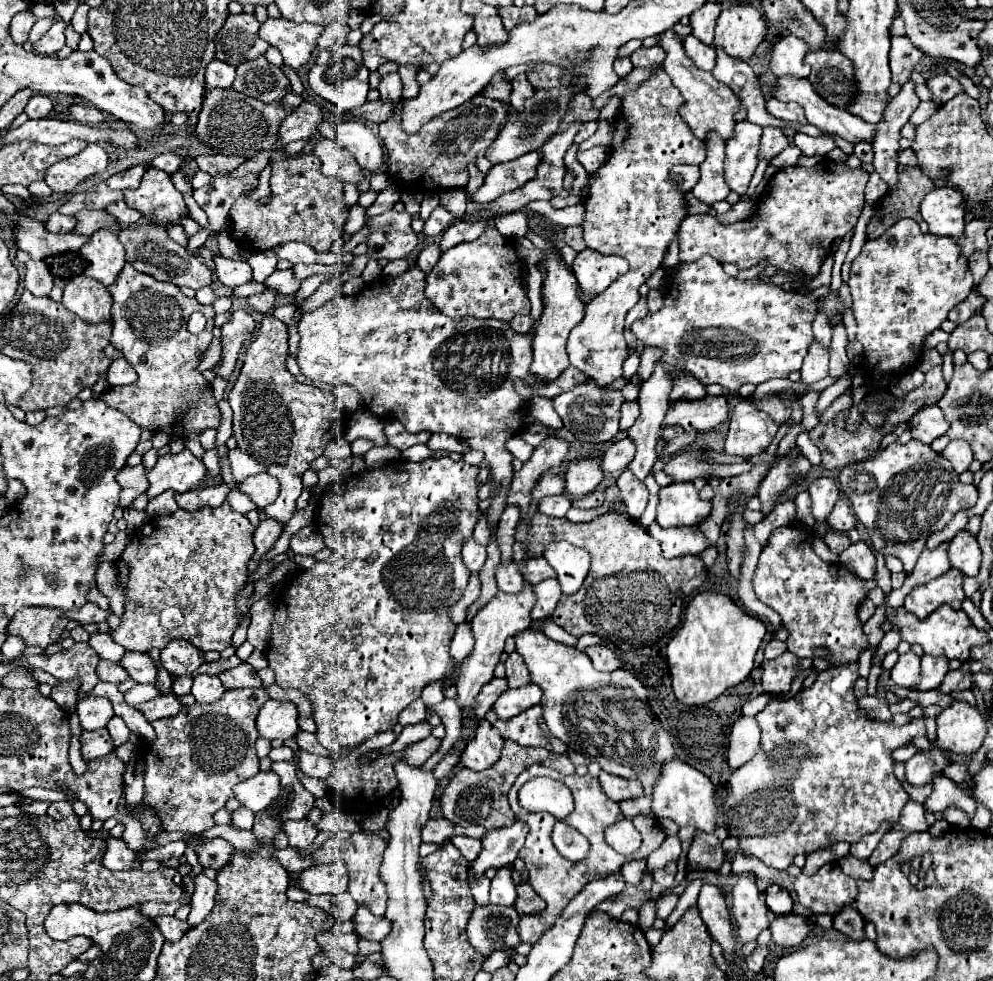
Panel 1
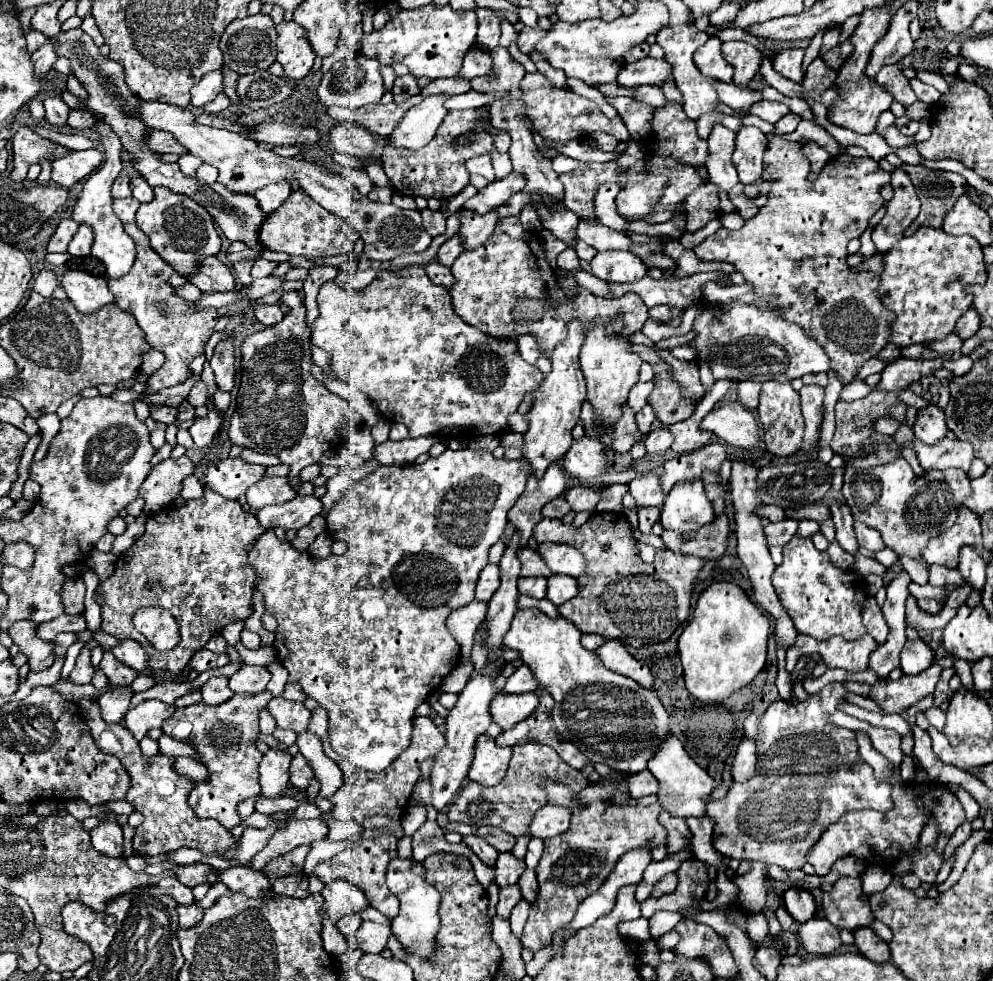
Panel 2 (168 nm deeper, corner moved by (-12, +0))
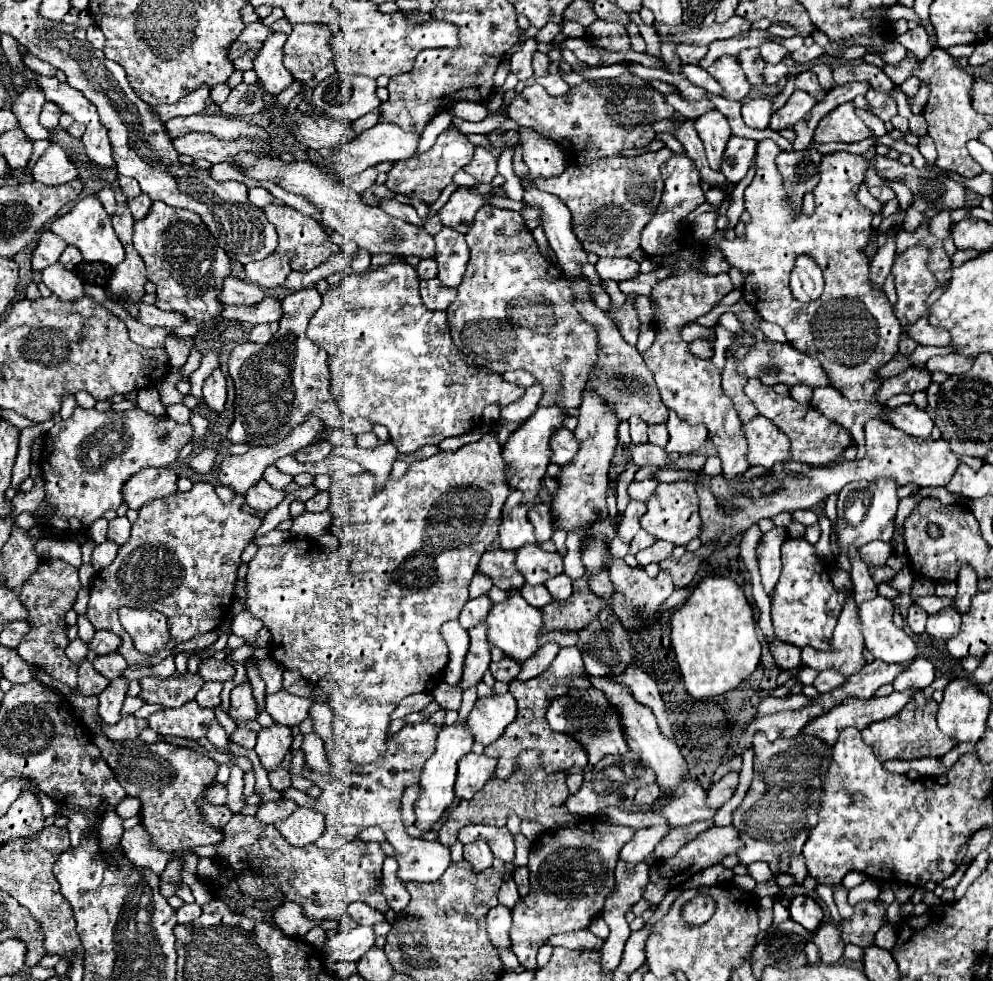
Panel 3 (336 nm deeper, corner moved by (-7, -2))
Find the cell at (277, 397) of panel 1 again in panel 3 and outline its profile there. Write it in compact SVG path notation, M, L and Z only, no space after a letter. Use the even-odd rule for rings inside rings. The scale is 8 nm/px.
M311 288L297 290L289 294L281 306L283 306L283 316L279 320L279 330L277 334L267 342L267 344L253 344L253 342L243 342L237 344L229 356L229 374L235 382L235 418L233 424L229 426L227 440L233 444L249 444L249 446L273 446L279 440L287 438L293 428L297 428L303 420L317 416L323 424L323 430L335 430L335 428L345 428L349 422L349 416L343 416L339 412L339 404L335 404L335 396L331 396L331 372L327 368L327 352L317 348L311 340L307 340L307 324L313 316L313 312L321 304L321 294Z

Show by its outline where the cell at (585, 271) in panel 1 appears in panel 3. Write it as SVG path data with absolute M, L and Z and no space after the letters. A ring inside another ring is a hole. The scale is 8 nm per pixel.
M607 256L607 258L599 258L599 262L595 264L599 276L605 280L631 280L639 274L639 262L635 262L633 258L615 258L615 256Z

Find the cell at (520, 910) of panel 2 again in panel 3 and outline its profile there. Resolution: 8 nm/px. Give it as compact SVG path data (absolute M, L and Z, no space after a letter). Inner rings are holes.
M507 878L507 880L503 882L501 890L499 890L499 904L507 906L507 908L513 908L519 900L521 900L521 896L519 896L519 892L517 892L515 882L513 882L511 878Z

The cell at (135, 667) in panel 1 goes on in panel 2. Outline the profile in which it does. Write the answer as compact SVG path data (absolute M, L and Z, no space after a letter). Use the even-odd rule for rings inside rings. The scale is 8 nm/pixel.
M122 640L118 646L114 646L110 650L120 662L128 664L130 668L134 670L146 670L146 662L148 662L148 656L146 652L140 648L140 644L136 640Z

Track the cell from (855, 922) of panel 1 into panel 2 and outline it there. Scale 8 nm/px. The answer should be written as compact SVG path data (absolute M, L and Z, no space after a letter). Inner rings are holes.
M860 928L854 932L856 948L876 964L884 964L890 960L890 948L884 940L880 940L870 928Z

